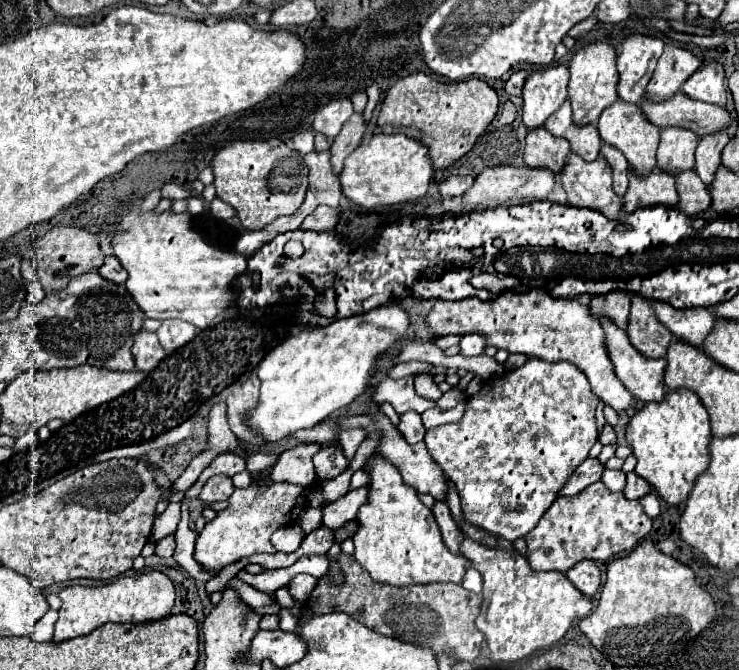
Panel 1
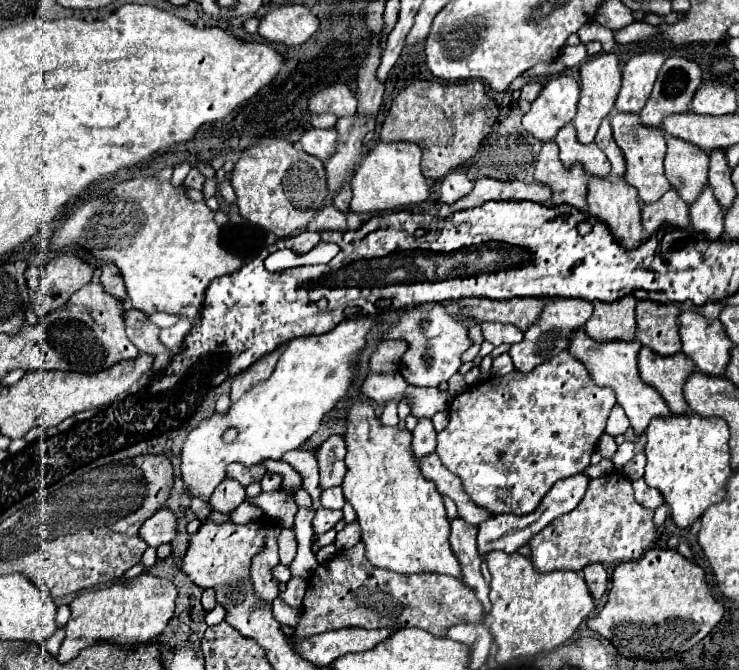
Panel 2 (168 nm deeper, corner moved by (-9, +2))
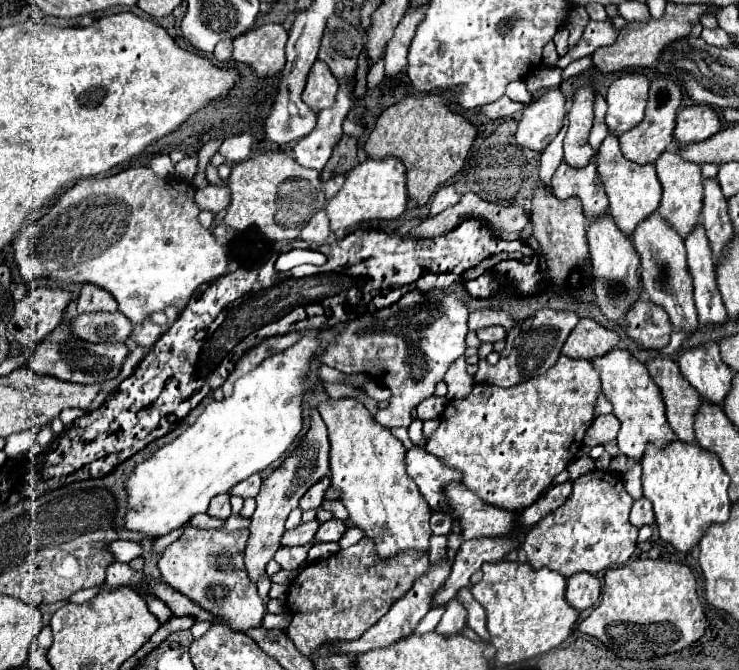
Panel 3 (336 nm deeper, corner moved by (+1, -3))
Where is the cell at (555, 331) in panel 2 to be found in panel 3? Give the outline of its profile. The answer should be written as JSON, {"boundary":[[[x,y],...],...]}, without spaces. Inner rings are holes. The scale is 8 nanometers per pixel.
{"boundary":[[[540,309],[526,321],[520,321],[506,337],[506,347],[500,353],[500,361],[496,365],[488,365],[485,359],[479,359],[478,371],[474,376],[476,383],[490,383],[500,387],[512,387],[524,383],[532,377],[538,377],[546,369],[550,369],[558,357],[564,341],[568,339],[570,331],[576,327],[578,315],[572,311],[552,311]]]}

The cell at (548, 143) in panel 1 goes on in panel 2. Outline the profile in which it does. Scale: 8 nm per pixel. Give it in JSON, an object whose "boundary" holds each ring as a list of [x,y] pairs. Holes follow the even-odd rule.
{"boundary":[[[554,140],[544,142],[536,160],[534,180],[552,188],[552,204],[572,204],[586,210],[586,170],[580,164],[566,168],[558,158],[558,146]]]}

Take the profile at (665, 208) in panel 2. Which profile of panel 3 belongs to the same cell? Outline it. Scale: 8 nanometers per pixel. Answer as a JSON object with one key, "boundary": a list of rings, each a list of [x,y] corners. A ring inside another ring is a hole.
{"boundary":[[[656,213],[650,215],[648,221],[638,225],[632,241],[642,259],[642,289],[646,291],[648,299],[666,309],[674,325],[674,331],[684,331],[688,335],[694,335],[698,329],[698,315],[692,297],[692,277],[686,269],[684,241]]]}

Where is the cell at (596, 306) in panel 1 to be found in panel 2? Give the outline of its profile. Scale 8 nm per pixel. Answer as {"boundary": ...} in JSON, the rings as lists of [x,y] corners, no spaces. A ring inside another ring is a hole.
{"boundary":[[[624,296],[616,302],[594,302],[594,312],[584,324],[592,340],[634,340],[636,332],[636,298]]]}

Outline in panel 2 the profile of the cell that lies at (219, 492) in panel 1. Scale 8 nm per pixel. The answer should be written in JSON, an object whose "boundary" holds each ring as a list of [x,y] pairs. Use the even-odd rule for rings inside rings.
{"boundary":[[[224,478],[224,482],[220,482],[218,488],[214,490],[214,494],[210,496],[210,506],[212,506],[212,510],[228,514],[236,506],[240,506],[244,502],[244,498],[246,498],[244,486],[236,480]]]}

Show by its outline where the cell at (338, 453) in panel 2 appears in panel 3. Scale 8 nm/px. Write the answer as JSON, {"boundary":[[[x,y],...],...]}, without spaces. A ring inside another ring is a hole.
{"boundary":[[[322,479],[318,481],[318,485],[312,485],[312,489],[308,489],[308,493],[300,499],[300,509],[318,509],[322,505],[322,489],[326,489],[326,485],[330,485],[330,479]]]}

